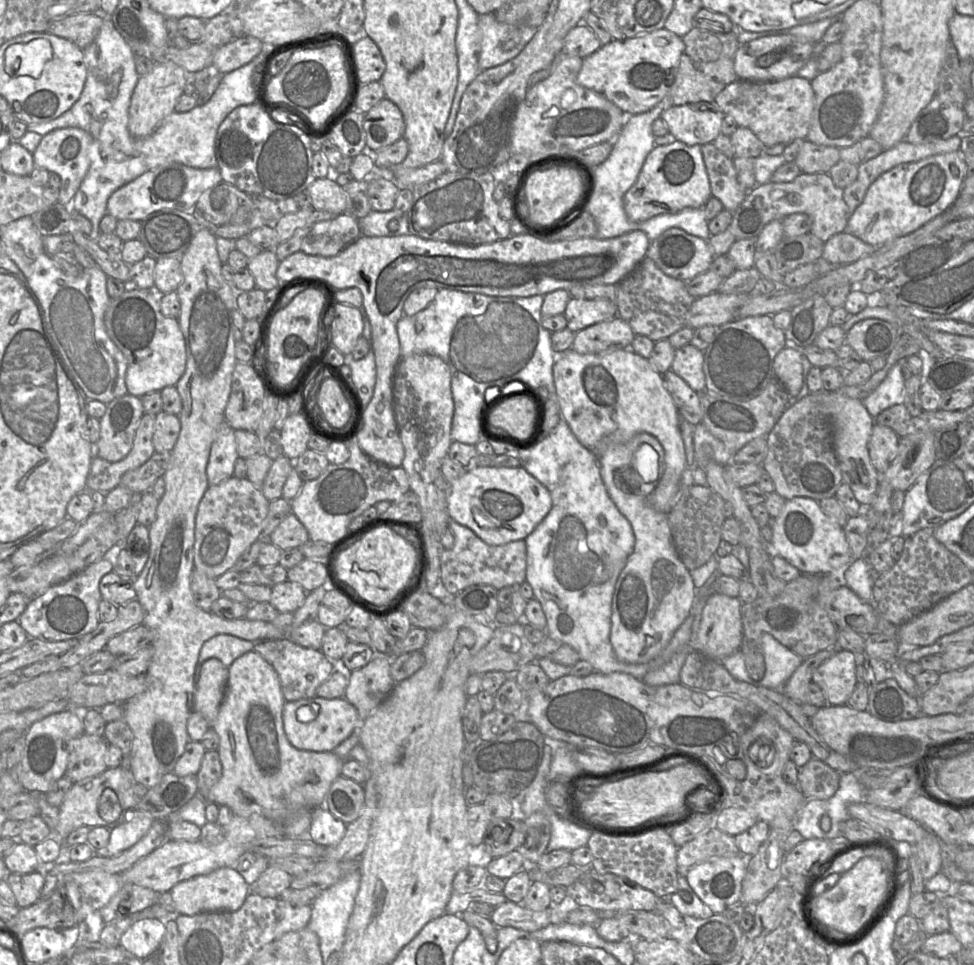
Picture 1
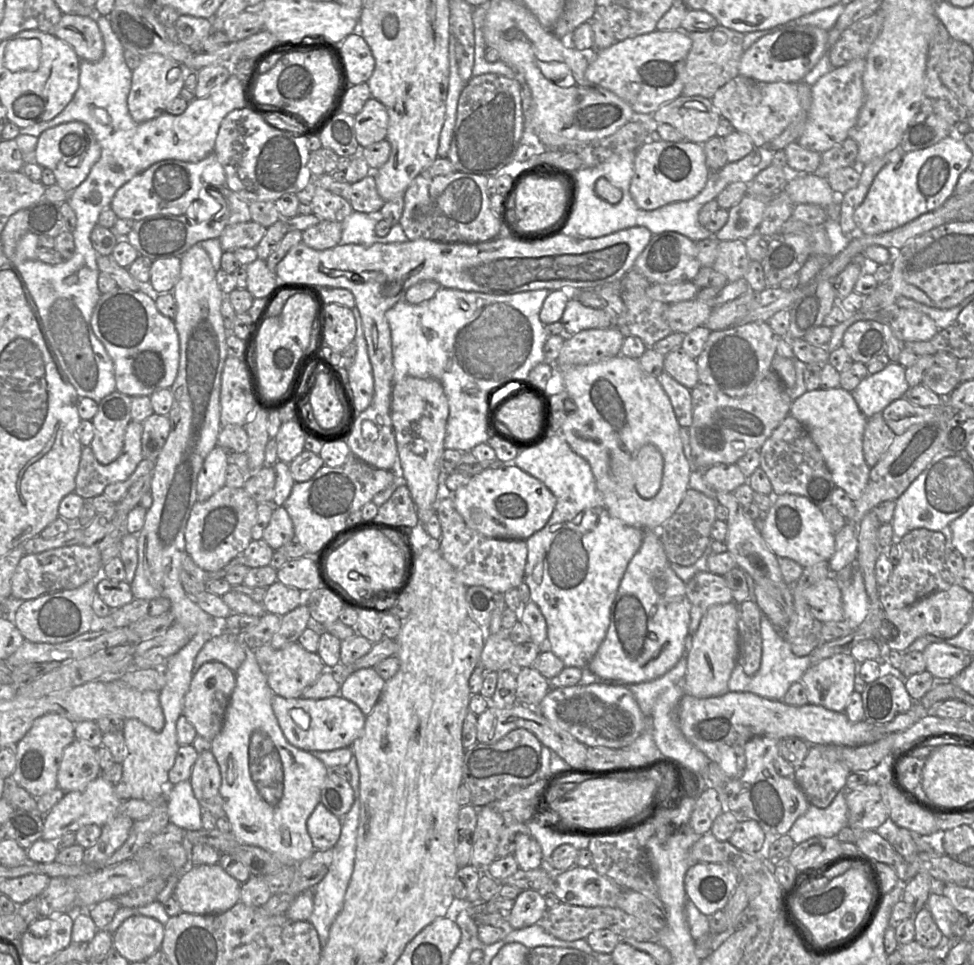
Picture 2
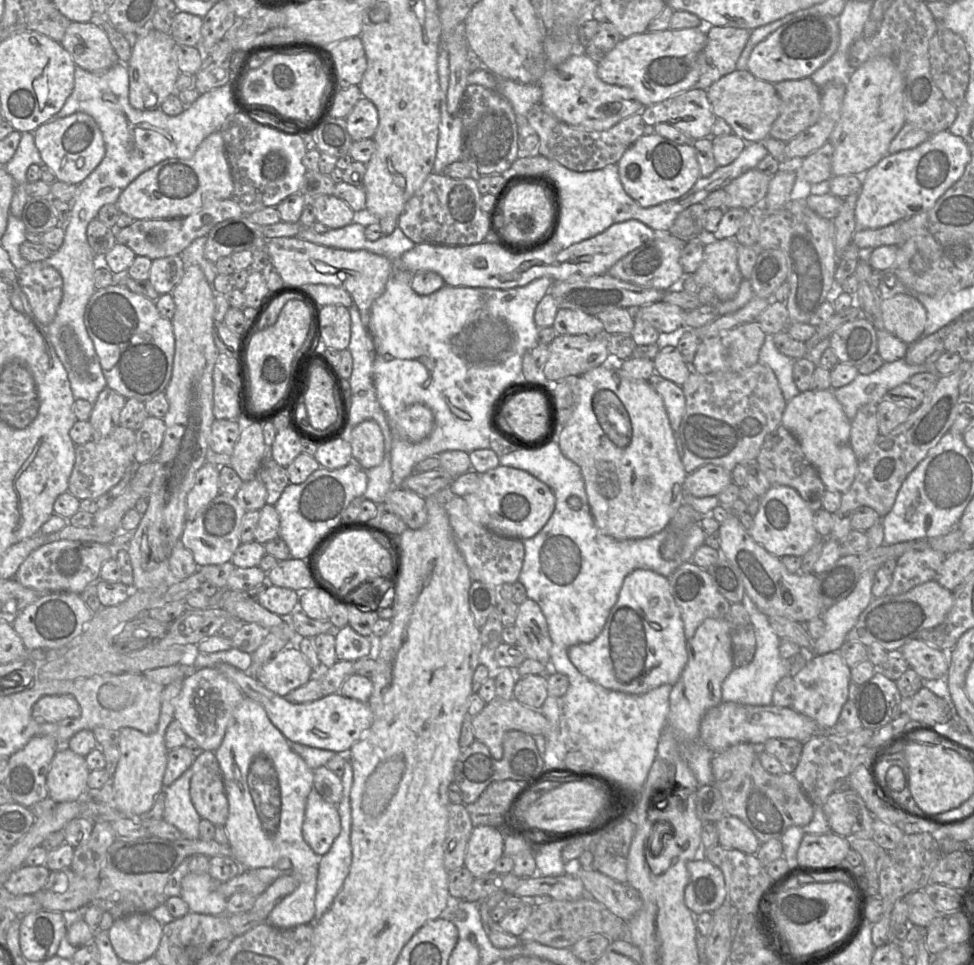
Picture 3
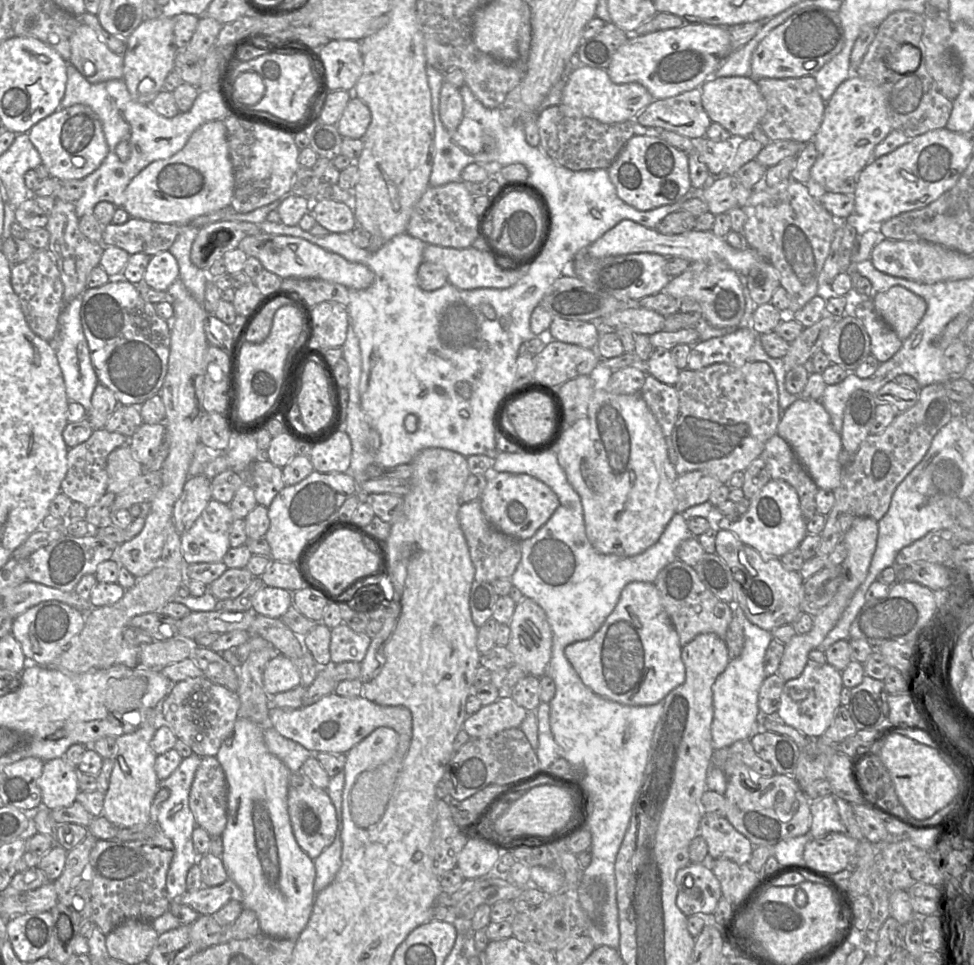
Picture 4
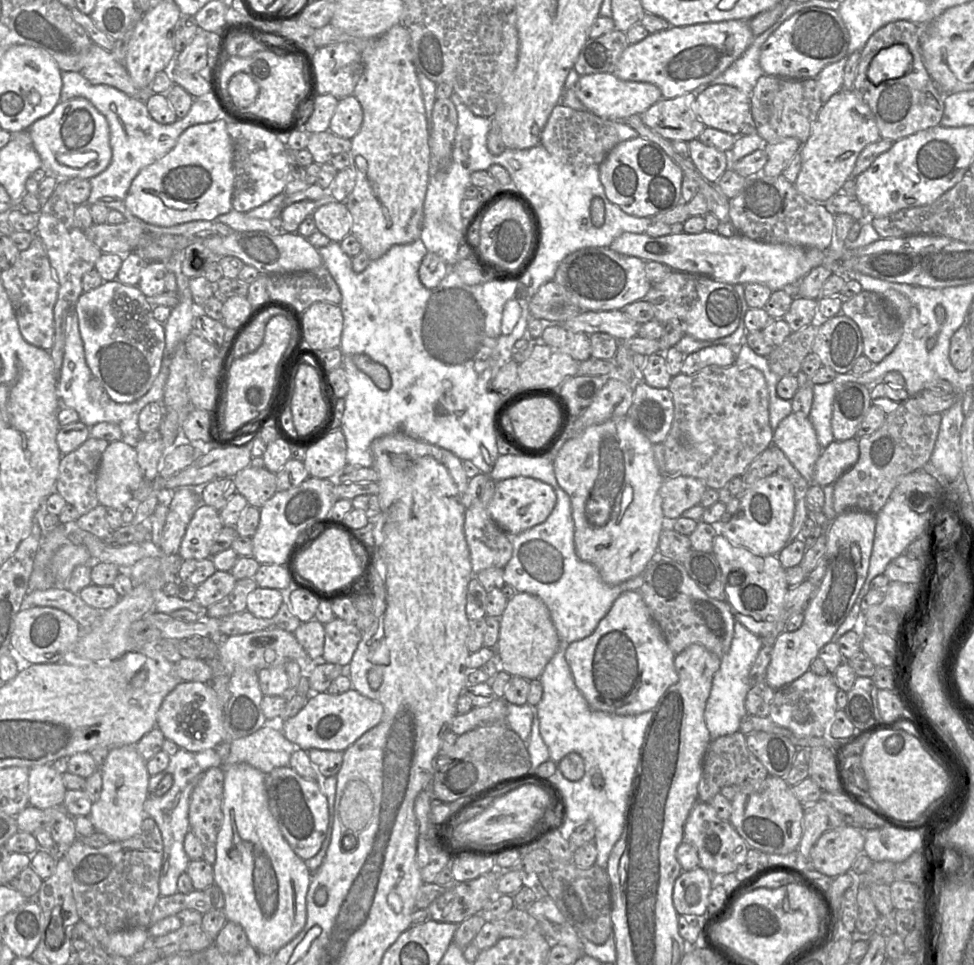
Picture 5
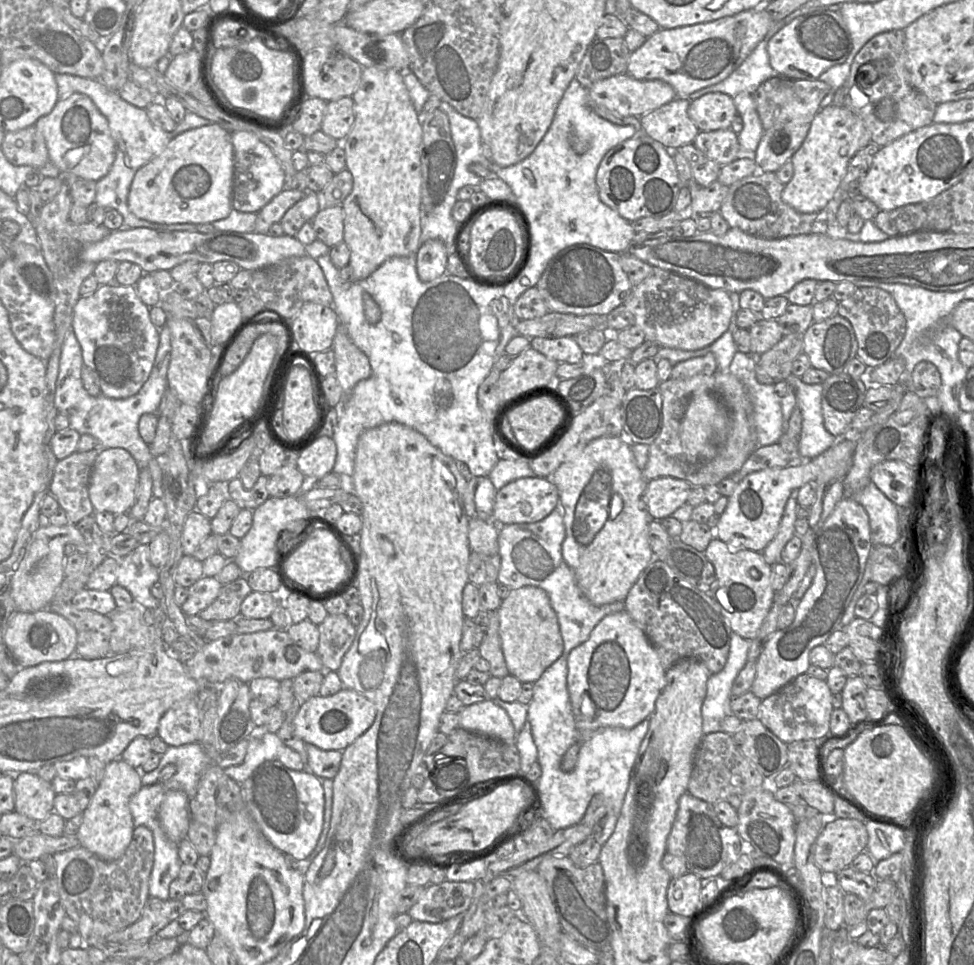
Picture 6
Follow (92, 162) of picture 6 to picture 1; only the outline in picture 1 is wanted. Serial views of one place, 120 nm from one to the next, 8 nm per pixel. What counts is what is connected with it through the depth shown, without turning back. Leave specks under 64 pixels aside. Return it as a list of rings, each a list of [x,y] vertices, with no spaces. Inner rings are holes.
[[[76,127],[60,128],[44,135],[33,153],[35,167],[46,169],[48,172],[54,172],[60,176],[61,186],[57,201],[64,206],[71,205],[77,190],[89,170],[90,144],[91,135],[88,132]]]

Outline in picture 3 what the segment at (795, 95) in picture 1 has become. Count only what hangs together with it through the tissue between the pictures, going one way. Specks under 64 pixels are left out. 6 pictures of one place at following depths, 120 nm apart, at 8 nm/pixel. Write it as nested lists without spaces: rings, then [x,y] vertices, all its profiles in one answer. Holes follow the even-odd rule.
[[[735,70],[713,83],[706,93],[713,113],[724,119],[733,134],[746,144],[762,142],[770,136],[771,127],[780,111],[780,99],[774,84],[756,78],[748,70]]]

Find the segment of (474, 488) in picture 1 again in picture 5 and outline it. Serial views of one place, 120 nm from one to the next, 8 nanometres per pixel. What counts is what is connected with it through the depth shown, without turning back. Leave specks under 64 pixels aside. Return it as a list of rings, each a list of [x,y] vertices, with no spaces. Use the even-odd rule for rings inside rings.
[[[519,476],[496,483],[488,512],[500,528],[511,536],[516,536],[543,523],[552,513],[556,503],[557,496],[551,485],[531,477]]]

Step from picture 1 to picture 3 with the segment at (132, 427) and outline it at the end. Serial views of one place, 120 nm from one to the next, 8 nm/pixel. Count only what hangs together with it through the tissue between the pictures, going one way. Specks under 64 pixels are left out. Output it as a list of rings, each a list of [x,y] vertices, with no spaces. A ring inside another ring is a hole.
[[[108,386],[99,393],[88,420],[92,427],[92,440],[106,437],[119,426],[120,413],[125,402],[125,397]]]

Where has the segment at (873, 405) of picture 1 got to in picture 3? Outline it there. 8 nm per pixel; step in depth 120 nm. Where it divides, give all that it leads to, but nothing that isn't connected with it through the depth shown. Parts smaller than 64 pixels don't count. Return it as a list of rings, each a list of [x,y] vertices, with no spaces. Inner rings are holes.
[[[905,358],[894,362],[885,362],[879,369],[871,374],[858,374],[848,385],[833,389],[833,393],[837,400],[841,403],[848,419],[852,420],[861,406],[868,403],[878,405],[885,399],[886,394],[891,389],[903,383],[907,383],[915,374],[930,371],[934,371],[934,364],[910,365],[906,362]]]

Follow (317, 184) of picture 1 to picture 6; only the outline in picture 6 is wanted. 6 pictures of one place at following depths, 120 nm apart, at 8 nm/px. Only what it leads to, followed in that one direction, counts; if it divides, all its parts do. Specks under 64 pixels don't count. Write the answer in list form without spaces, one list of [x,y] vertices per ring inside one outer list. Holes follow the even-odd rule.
[[[342,205],[319,210],[310,221],[316,238],[329,247],[343,241],[344,212]]]

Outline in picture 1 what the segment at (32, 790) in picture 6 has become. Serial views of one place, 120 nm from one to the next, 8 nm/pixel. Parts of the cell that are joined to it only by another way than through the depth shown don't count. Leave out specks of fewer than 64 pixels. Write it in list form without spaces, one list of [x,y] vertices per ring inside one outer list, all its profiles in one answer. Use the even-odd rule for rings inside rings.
[[[82,734],[72,741],[72,746],[68,756],[68,764],[65,775],[74,783],[89,780],[100,775],[108,769],[106,765],[106,753],[109,743],[103,736]]]

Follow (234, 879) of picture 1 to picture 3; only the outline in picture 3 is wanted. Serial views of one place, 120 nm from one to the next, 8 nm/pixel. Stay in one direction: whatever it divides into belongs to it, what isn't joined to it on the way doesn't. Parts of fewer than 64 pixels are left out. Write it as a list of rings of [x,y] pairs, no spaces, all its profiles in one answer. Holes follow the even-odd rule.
[[[189,872],[181,881],[180,897],[187,903],[191,912],[225,914],[227,899],[218,893],[220,883],[222,882],[213,879],[208,873]]]

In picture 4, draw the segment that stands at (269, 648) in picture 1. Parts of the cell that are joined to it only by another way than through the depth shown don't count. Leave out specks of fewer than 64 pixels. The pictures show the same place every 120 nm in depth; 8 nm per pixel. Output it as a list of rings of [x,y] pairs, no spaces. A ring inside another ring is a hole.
[[[276,653],[276,656],[266,664],[263,684],[269,696],[289,691],[301,685],[299,668],[290,658]]]

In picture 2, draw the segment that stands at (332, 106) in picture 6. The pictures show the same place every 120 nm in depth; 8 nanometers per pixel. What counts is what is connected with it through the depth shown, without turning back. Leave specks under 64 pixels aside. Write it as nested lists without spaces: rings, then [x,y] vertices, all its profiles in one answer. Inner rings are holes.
[[[371,97],[365,103],[362,111],[355,115],[355,134],[361,148],[386,139],[389,116],[386,107],[377,99]]]

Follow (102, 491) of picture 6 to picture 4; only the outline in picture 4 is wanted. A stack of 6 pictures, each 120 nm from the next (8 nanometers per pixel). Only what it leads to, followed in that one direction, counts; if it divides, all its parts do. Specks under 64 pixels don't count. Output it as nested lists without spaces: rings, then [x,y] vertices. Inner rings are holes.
[[[129,444],[114,449],[107,458],[107,492],[112,492],[116,495],[121,493],[144,470]]]

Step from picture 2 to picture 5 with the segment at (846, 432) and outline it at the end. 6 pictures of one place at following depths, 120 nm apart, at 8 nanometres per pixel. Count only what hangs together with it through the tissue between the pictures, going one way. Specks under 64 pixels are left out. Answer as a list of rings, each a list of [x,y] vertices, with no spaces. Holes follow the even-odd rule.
[[[792,412],[784,418],[774,431],[773,445],[783,451],[806,480],[812,482],[815,464],[823,448],[808,416]]]

